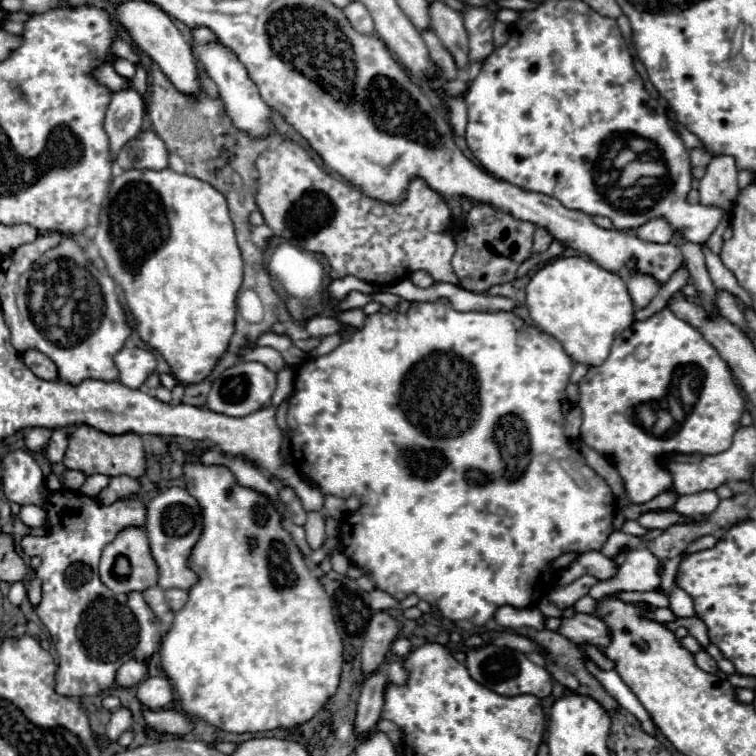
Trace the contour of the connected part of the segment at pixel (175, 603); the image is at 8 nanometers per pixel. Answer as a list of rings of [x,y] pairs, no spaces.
[[[167,589],[165,599],[167,599],[167,603],[169,603],[169,607],[173,611],[179,611],[187,601],[187,591],[183,591],[183,589]]]

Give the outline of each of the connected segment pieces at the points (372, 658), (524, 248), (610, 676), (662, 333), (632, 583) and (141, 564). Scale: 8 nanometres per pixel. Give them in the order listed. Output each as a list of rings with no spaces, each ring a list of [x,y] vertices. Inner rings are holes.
[[[379,611],[371,617],[367,625],[367,637],[361,649],[361,663],[363,673],[369,675],[371,671],[379,669],[379,665],[385,663],[385,653],[399,635],[399,625],[393,615],[387,611]]]
[[[475,203],[465,215],[457,253],[453,255],[453,269],[467,291],[487,291],[491,285],[509,283],[517,277],[517,269],[533,255],[533,223],[513,219],[513,215],[497,211],[489,203]]]
[[[585,659],[585,665],[587,665],[587,669],[589,669],[589,673],[593,673],[599,681],[601,681],[601,685],[605,687],[605,691],[623,707],[623,709],[627,709],[629,713],[633,713],[635,717],[637,717],[637,721],[641,723],[641,729],[645,731],[645,733],[649,733],[649,735],[653,735],[655,733],[655,723],[651,721],[651,717],[649,717],[649,713],[645,711],[645,707],[639,703],[639,699],[631,693],[631,689],[621,681],[621,677],[615,673],[615,671],[601,671],[597,665],[593,665],[591,661],[587,661]]]
[[[663,309],[645,321],[635,321],[621,335],[617,335],[607,361],[599,367],[589,367],[587,375],[579,381],[579,389],[579,407],[583,411],[581,439],[587,447],[595,449],[597,453],[613,457],[615,467],[623,477],[627,497],[635,505],[647,503],[649,499],[655,499],[657,495],[673,489],[673,477],[661,461],[665,455],[713,455],[729,449],[733,433],[739,429],[739,421],[745,409],[743,395],[735,385],[729,365],[719,357],[717,349],[709,345],[693,325],[673,315],[671,309]],[[645,403],[659,403],[659,409],[673,413],[671,427],[651,431],[645,429],[635,415],[635,409]]]
[[[645,547],[633,549],[627,555],[625,563],[619,567],[617,575],[593,585],[589,595],[593,599],[601,599],[601,597],[617,593],[617,591],[659,591],[659,593],[665,593],[661,587],[661,559],[657,559],[657,555],[653,555]]]
[[[125,527],[113,543],[109,543],[103,549],[101,565],[99,565],[101,581],[115,593],[131,593],[131,591],[143,591],[147,587],[157,585],[157,567],[149,551],[147,533],[143,527]]]

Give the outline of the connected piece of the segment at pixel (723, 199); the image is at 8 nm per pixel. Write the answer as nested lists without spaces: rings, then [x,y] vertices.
[[[713,155],[705,177],[699,185],[699,195],[703,205],[717,205],[723,211],[731,211],[735,197],[739,193],[737,187],[737,165],[729,155]]]

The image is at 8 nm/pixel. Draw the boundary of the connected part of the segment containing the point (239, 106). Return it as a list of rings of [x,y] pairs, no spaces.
[[[197,27],[193,29],[193,51],[195,51],[195,57],[205,65],[205,71],[207,75],[211,77],[211,81],[217,85],[219,89],[219,95],[225,103],[225,111],[227,115],[231,117],[233,125],[237,129],[243,129],[247,131],[249,135],[253,137],[261,137],[269,131],[269,117],[271,117],[271,109],[265,105],[265,101],[261,99],[255,83],[249,79],[245,67],[237,61],[237,57],[227,49],[223,47],[221,43],[217,43],[215,35],[205,29],[205,27]]]

